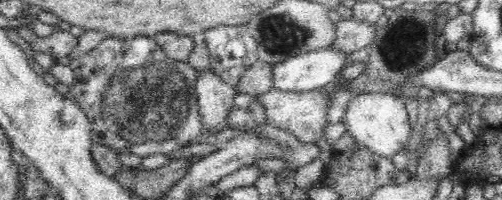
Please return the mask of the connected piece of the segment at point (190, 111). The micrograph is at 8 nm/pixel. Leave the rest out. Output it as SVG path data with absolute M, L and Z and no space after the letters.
M109 35L95 50L87 54L86 63L76 76L76 85L66 96L76 103L90 121L92 141L107 146L118 154L163 155L199 143L204 132L197 96L198 71L185 60L171 59L154 38Z

